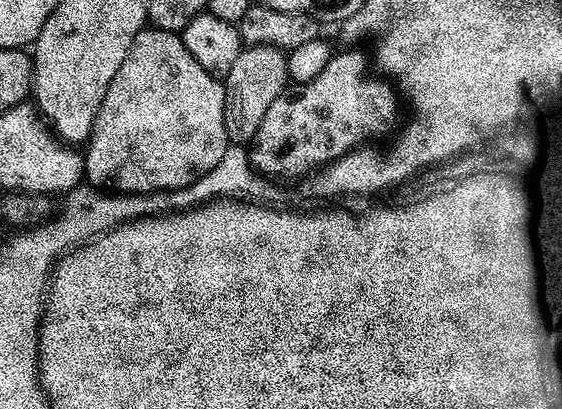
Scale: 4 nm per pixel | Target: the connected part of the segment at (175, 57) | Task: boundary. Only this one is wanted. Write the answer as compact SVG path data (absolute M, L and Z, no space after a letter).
M144 28L136 36L124 64L120 64L120 72L116 72L116 76L112 76L112 84L108 84L108 92L104 96L104 104L100 104L100 112L94 121L92 141L85 147L87 150L84 150L85 181L103 192L130 195L182 192L190 188L186 186L192 185L194 181L197 183L199 180L205 179L206 173L220 164L228 145L226 124L224 122L225 95L225 85L219 79L213 78L208 72L204 72L204 68L200 68L200 64L196 64L196 59L192 57L192 52L188 52L181 33Z

